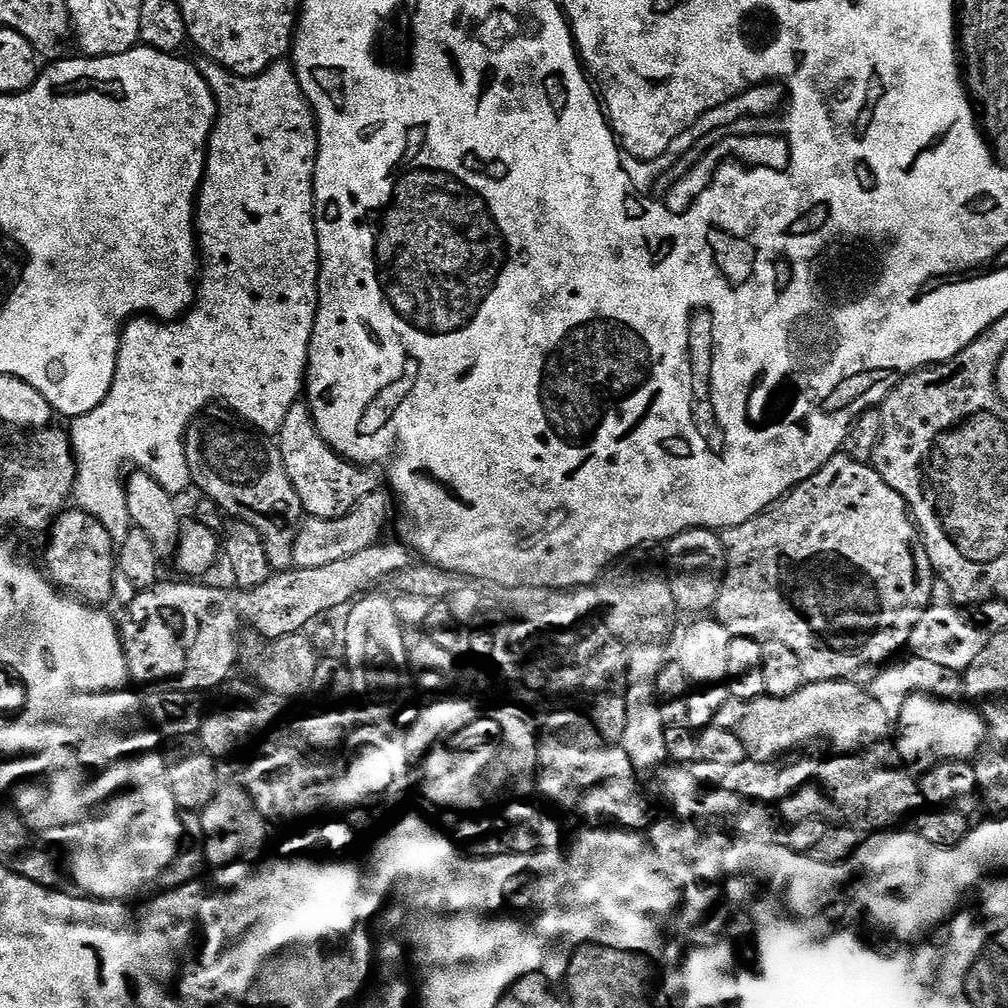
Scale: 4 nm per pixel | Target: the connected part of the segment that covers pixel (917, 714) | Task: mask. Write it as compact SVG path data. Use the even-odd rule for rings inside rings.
M916 693L903 703L896 724L897 757L903 767L919 778L936 764L948 760L973 759L988 740L988 726L983 715L954 700Z

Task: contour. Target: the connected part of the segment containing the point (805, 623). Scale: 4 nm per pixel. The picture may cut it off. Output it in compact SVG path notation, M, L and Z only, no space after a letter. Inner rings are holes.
M837 454L826 462L806 482L802 482L791 492L787 492L780 500L776 501L771 508L760 512L746 523L739 524L736 528L727 529L723 537L724 547L727 549L728 567L724 572L720 583L720 593L717 595L714 607L714 618L726 630L734 636L749 636L751 640L773 640L783 642L798 654L802 661L802 674L805 681L813 680L851 680L859 681L860 675L867 668L879 669L887 665L893 659L899 648L907 649L911 632L918 625L924 611L932 602L934 573L932 563L926 554L924 540L920 537L920 529L916 527L916 521L912 513L908 511L908 504L890 486L886 486L871 463L863 464L847 454Z

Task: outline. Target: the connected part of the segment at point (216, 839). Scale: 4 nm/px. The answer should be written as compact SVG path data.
M234 786L234 788L221 787L215 798L204 807L204 811L199 813L198 820L200 820L200 828L204 831L205 838L208 839L206 842L203 841L202 844L204 858L213 869L224 868L227 864L235 864L237 862L255 861L261 855L259 852L268 844L270 824L264 819L263 814L257 810L254 801L248 793L240 786Z

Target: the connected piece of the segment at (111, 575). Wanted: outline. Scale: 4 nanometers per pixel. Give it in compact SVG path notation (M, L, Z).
M72 506L53 520L48 538L48 579L73 597L93 606L108 606L118 581L118 552L106 526Z

